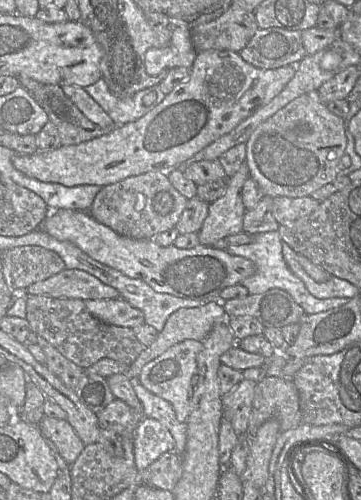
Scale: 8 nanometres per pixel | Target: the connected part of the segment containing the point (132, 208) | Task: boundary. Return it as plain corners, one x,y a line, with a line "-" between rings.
149,171
102,187
88,213
119,235
150,240
175,227
187,201
169,182
167,172

